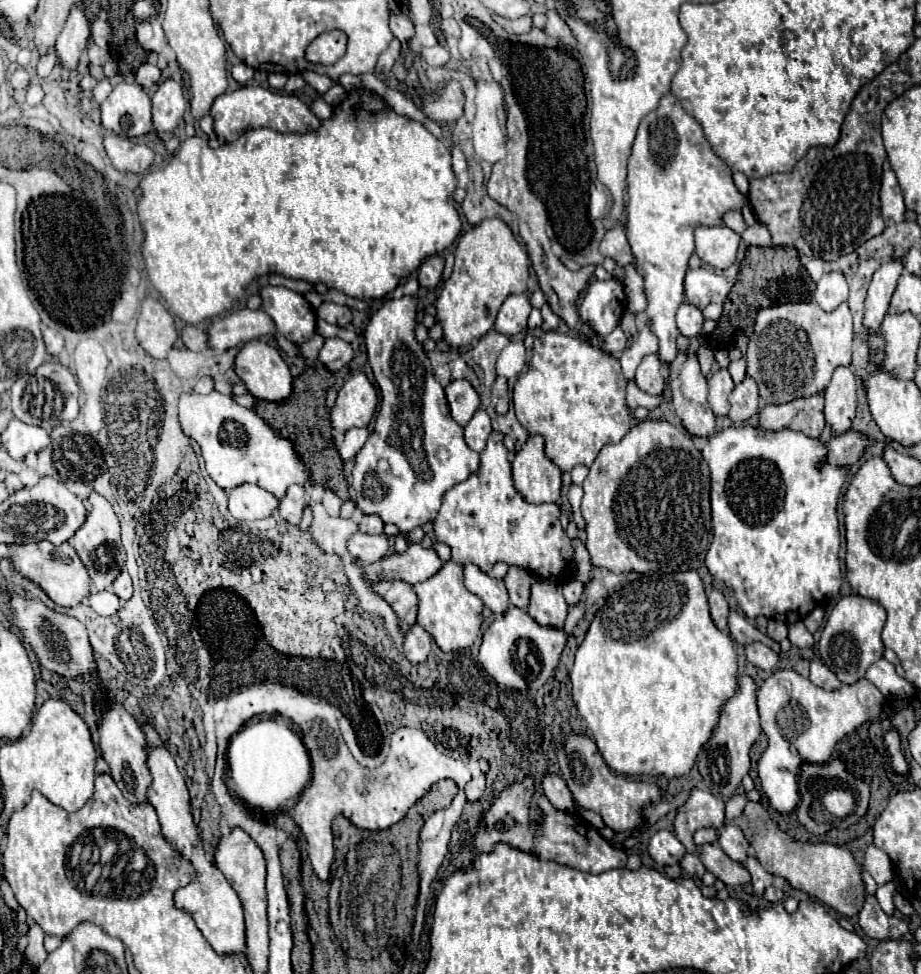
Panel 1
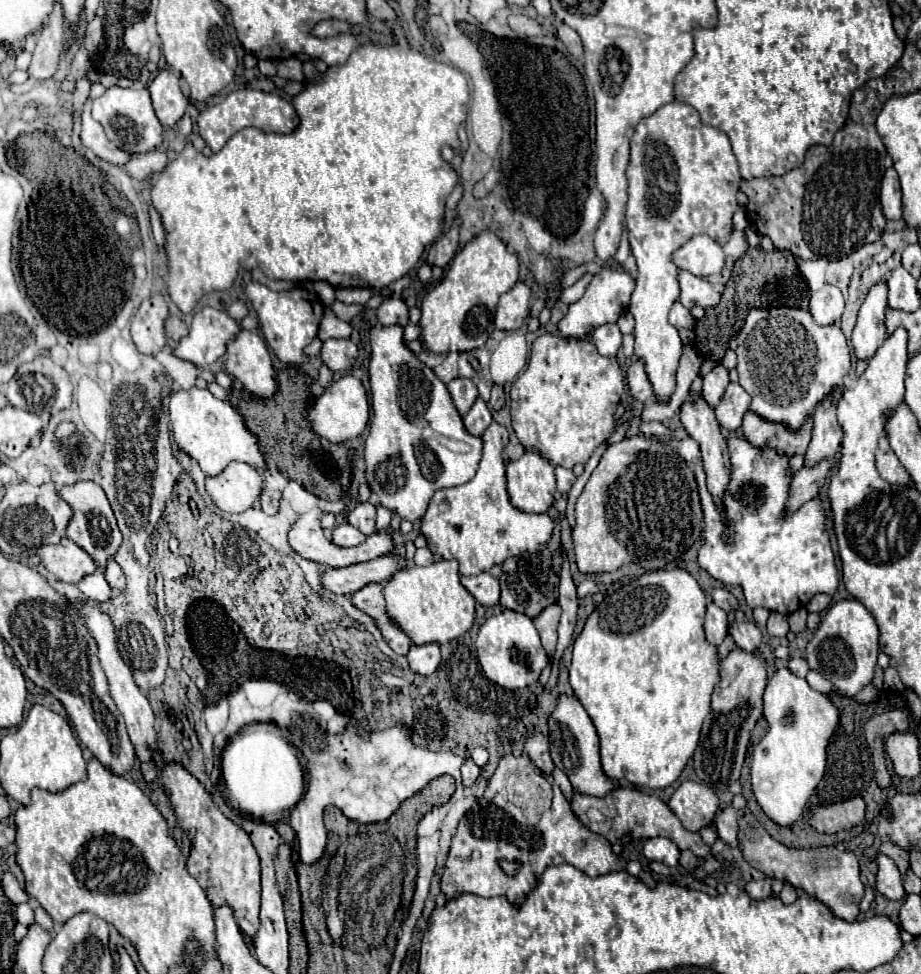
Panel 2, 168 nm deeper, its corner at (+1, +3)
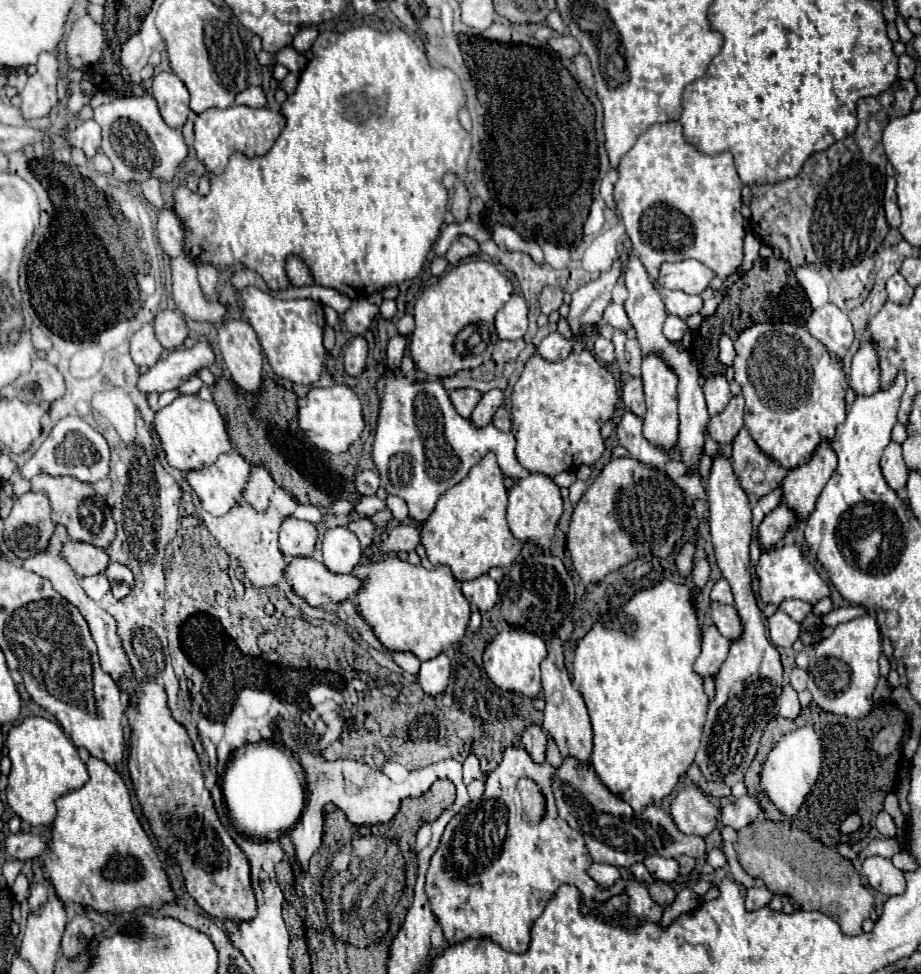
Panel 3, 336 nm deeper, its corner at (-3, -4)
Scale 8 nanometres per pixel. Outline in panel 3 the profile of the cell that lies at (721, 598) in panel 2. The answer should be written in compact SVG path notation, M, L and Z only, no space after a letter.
M720 579L720 581L714 583L712 593L710 593L710 601L724 603L724 605L734 605L734 595L732 595L732 589L730 589L726 579Z

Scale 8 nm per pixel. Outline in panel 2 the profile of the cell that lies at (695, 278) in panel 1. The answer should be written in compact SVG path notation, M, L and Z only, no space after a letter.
M682 270L678 274L678 284L680 284L678 302L682 302L688 308L692 308L692 306L710 308L720 302L720 294L710 286L710 282L706 278L698 278L698 276L692 276L690 272Z

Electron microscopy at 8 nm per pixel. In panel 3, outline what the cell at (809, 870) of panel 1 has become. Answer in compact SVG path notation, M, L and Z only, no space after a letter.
M754 821L738 831L738 859L740 859L740 865L744 867L744 871L756 879L762 879L772 893L792 897L794 901L798 901L802 905L802 909L816 909L816 911L828 913L828 917L838 921L840 929L848 935L862 933L862 921L866 917L870 917L874 897L862 885L860 873L854 869L854 865L848 859L844 859L840 853L828 849L826 845L814 841L808 833L804 833L796 827L774 823L774 821Z

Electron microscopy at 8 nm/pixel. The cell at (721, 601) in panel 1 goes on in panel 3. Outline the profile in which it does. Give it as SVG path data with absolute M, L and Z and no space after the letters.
M716 625L706 627L706 631L702 635L702 653L694 665L696 673L700 673L702 677L718 673L724 659L728 657L728 649L730 649L730 641L726 637L722 637L718 627Z

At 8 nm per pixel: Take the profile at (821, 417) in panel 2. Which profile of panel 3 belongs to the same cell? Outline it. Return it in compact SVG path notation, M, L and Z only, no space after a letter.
M824 441L814 451L812 459L788 473L788 477L782 481L784 497L782 501L794 509L798 519L804 519L812 513L816 507L816 499L822 493L824 485L832 477L836 469L836 453L832 451L830 443Z

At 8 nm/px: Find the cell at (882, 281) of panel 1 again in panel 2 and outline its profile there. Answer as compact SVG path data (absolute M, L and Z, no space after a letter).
M876 284L858 314L858 322L854 326L852 332L852 352L856 354L858 360L870 360L872 354L876 354L876 350L880 348L880 342L884 342L886 338L886 328L884 328L884 312L888 306L886 300L886 284Z

